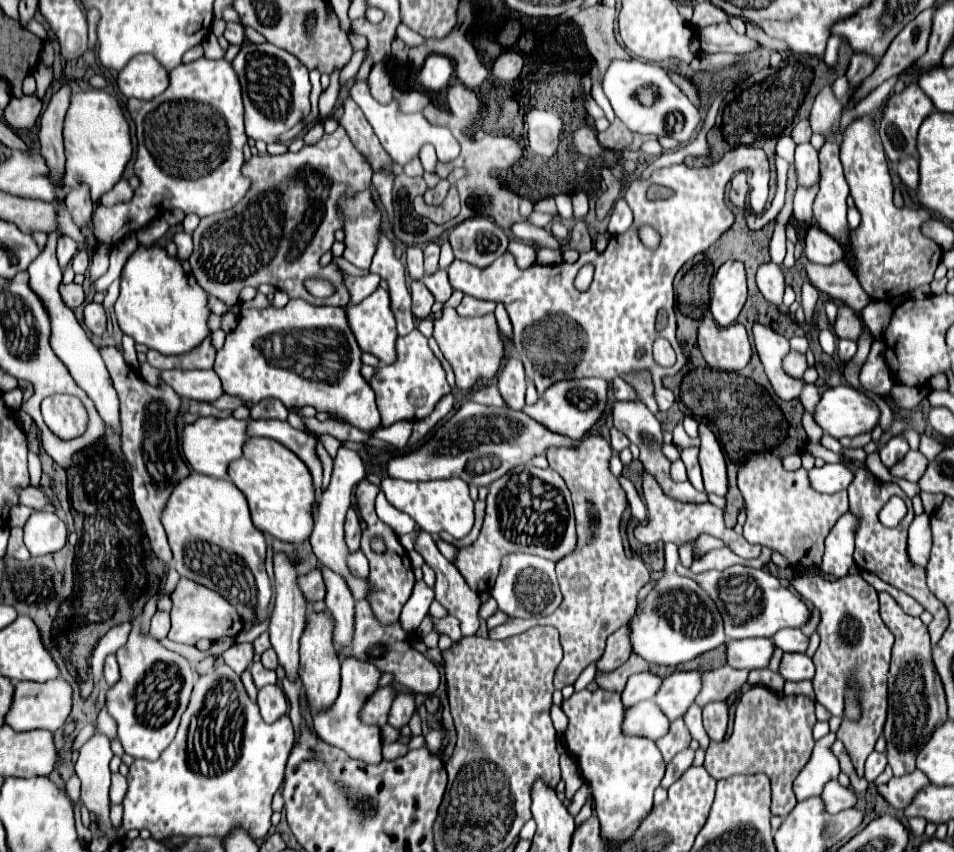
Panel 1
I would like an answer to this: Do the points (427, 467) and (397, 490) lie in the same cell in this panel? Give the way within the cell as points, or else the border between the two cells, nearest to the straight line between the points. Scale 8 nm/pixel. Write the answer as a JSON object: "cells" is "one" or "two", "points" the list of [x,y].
{"cells":"two","points":[[386,476],[391,477],[392,479],[401,479],[404,481],[423,482],[459,477],[460,479],[463,479],[466,483],[469,484]]}

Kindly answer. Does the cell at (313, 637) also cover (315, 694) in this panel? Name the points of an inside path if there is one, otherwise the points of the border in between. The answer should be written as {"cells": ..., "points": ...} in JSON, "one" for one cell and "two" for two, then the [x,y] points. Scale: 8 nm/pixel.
{"cells":"one","points":[[323,668],[314,690]]}

